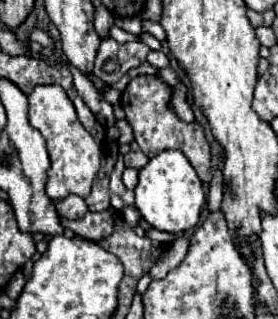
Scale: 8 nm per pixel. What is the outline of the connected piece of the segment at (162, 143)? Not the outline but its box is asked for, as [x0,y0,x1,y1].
[122,75,212,183]

